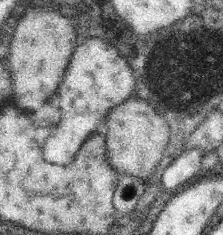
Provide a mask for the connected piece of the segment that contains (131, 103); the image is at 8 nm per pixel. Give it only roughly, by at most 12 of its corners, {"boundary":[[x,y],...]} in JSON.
{"boundary":[[138,95],[106,117],[106,161],[146,181],[170,127]]}

